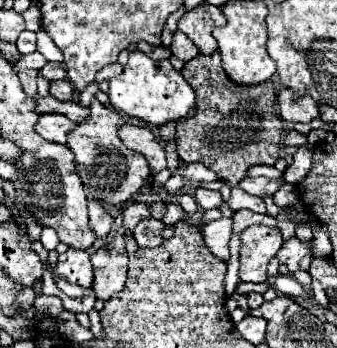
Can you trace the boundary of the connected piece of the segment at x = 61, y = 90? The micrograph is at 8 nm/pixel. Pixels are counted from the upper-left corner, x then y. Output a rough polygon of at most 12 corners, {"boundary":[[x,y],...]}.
{"boundary":[[69,80],[51,82],[49,92],[59,100],[73,100]]}

